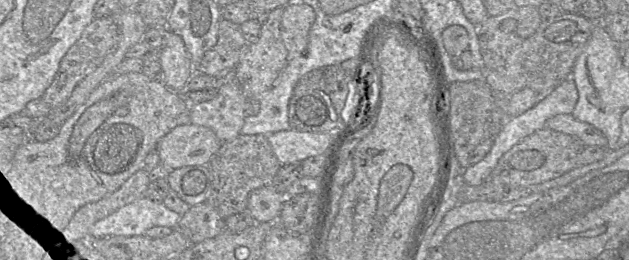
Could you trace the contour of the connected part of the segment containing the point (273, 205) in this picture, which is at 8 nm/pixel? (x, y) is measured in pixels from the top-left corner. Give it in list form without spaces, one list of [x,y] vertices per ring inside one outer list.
[[[262,187],[250,193],[247,211],[255,223],[274,223],[280,216],[283,203],[284,195],[270,187]]]

